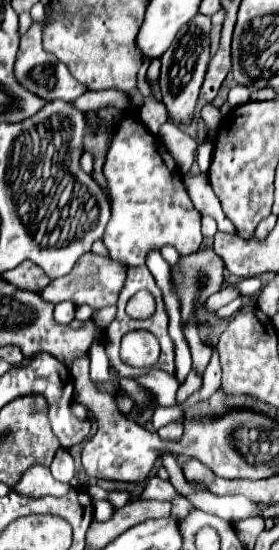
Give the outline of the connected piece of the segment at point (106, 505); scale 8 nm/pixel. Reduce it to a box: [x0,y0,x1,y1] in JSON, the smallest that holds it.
[94,500,114,520]

